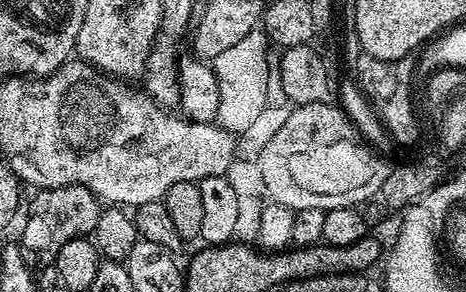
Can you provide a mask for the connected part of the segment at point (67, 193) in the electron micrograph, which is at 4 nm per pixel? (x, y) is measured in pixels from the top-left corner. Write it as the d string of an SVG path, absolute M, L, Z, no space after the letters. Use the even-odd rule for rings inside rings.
M83 186L40 188L34 195L19 246L26 262L39 267L52 264L67 241L92 234L98 223L101 205L97 197Z

